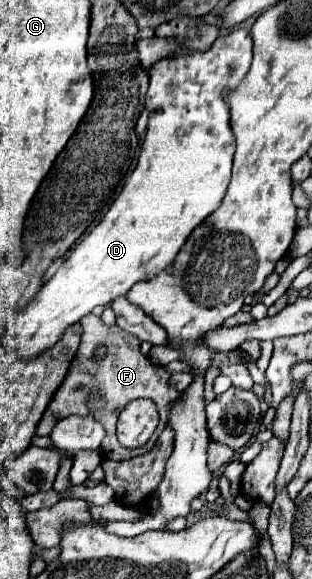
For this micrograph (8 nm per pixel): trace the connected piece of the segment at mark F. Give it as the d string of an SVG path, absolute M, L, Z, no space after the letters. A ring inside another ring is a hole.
M87 315L83 317L83 321L79 321L81 327L83 327L83 337L81 337L81 345L79 345L79 353L73 357L71 361L71 369L67 371L67 377L63 379L63 383L59 385L53 401L49 403L43 419L39 421L37 425L37 435L49 435L53 431L53 425L73 413L77 415L89 415L89 409L85 405L85 391L81 391L83 387L93 387L97 391L101 391L105 397L107 397L107 409L103 411L97 411L93 413L93 417L105 425L107 429L107 443L103 445L103 451L105 451L105 457L107 459L113 459L113 461L123 461L123 459L131 459L135 455L143 455L145 451L149 451L155 441L157 441L157 435L165 429L165 421L167 421L167 407L173 399L177 399L177 391L169 389L167 381L169 381L169 373L165 373L163 367L155 367L141 351L139 351L139 339L133 337L131 333L119 329L119 327L107 327L99 317L95 315ZM97 343L107 343L107 359L103 359L99 365L93 365L91 363L91 355L93 355L93 349ZM135 399L151 399L155 401L157 405L157 411L159 411L159 427L155 431L155 437L149 439L141 449L125 449L119 445L117 441L117 435L115 435L115 425L117 425L117 415L119 411L129 403L129 401L135 401Z

